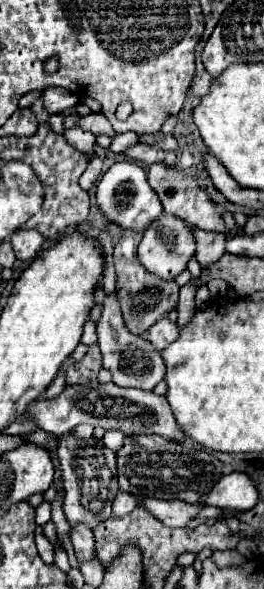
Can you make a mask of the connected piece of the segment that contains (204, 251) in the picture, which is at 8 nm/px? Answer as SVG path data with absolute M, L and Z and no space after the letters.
M195 227L193 233L197 239L197 259L203 259L203 269L209 269L211 263L217 263L223 257L227 237L221 233L209 233Z

